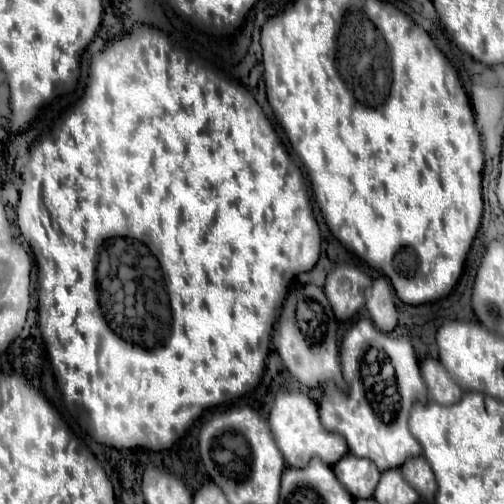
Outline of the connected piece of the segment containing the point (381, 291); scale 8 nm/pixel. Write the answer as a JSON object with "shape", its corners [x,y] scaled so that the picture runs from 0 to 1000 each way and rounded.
{"shape":[[[754,548],[738,560],[734,575],[726,575],[726,611],[734,619],[734,631],[742,635],[742,647],[750,647],[762,659],[782,655],[786,647],[786,607],[778,587],[778,567],[770,552]]]}

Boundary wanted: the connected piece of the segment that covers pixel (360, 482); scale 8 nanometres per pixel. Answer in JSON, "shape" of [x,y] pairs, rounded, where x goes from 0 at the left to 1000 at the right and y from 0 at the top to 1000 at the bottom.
{"shape":[[[694,897],[679,905],[659,925],[659,933],[663,940],[671,940],[671,952],[687,964],[687,972],[702,980],[702,988],[734,988],[754,948],[754,933],[742,925],[742,917]]]}

